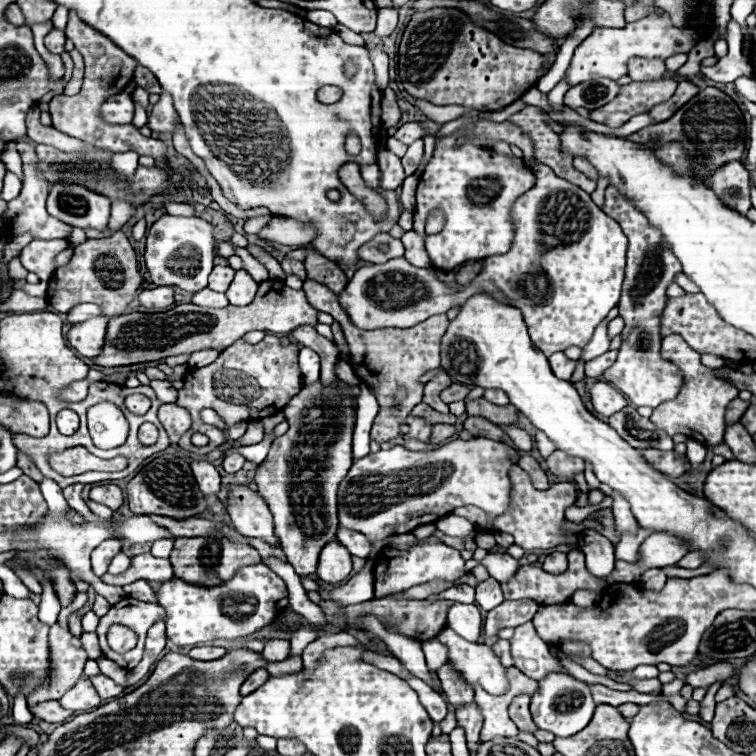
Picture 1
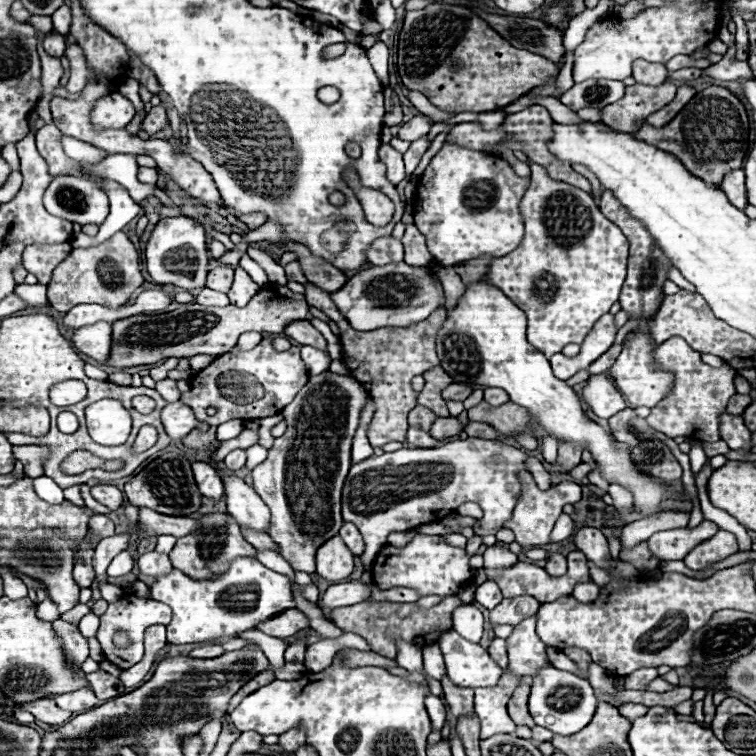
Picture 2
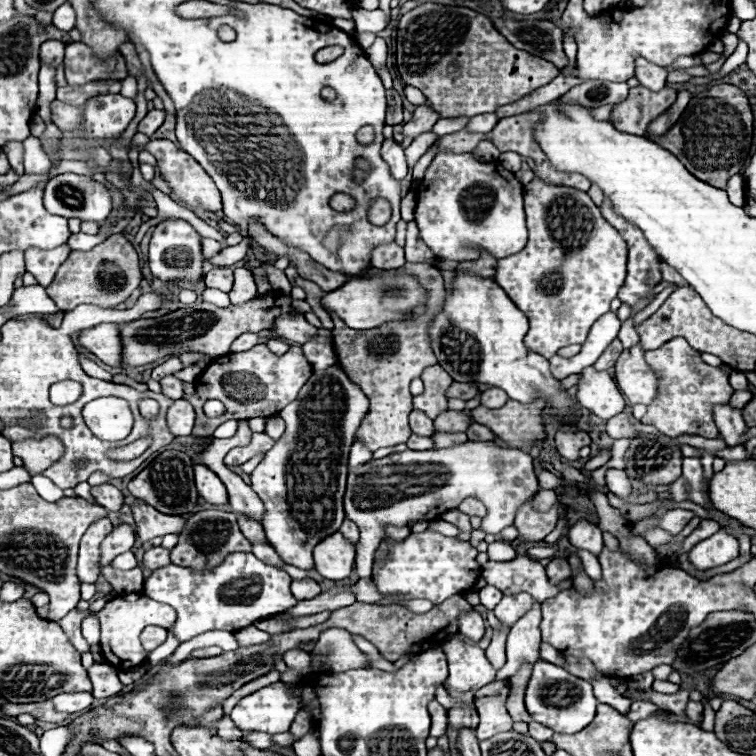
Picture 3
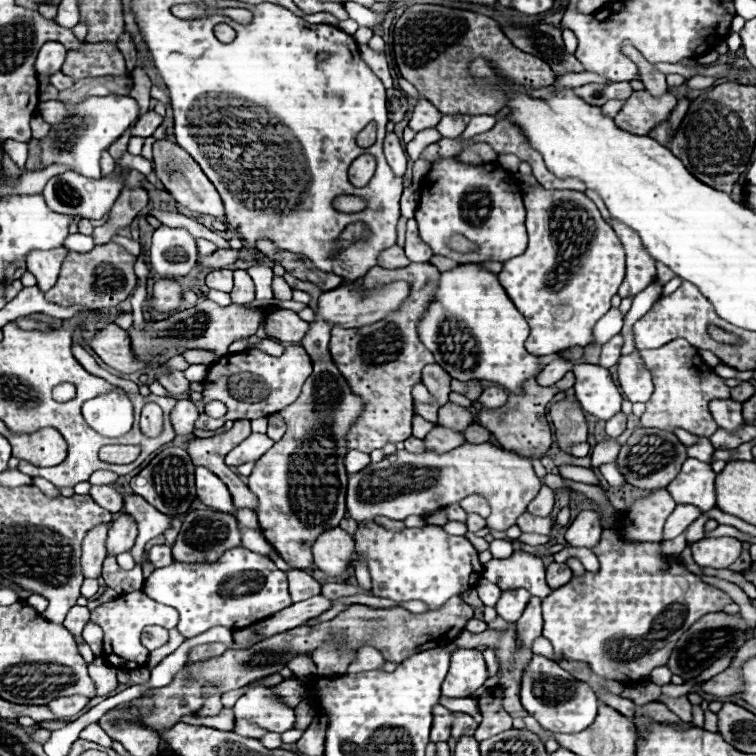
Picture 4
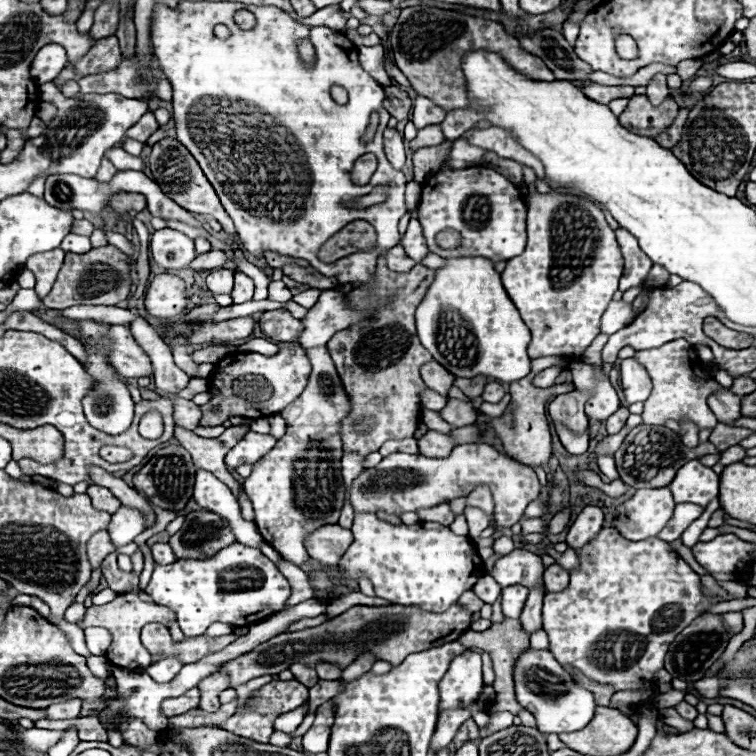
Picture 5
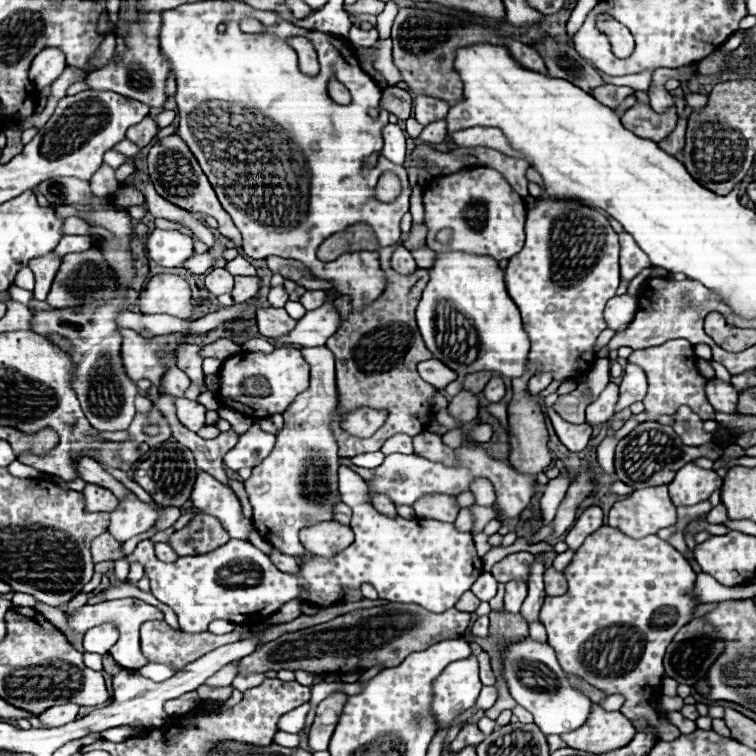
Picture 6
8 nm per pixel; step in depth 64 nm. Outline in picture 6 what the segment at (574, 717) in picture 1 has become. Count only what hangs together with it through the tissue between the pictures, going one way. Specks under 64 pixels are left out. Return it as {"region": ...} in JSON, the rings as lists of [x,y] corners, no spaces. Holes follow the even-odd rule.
{"region":[[[532,638],[520,640],[508,648],[504,678],[510,688],[512,698],[524,706],[534,716],[534,724],[548,736],[548,734],[564,734],[578,730],[586,724],[590,716],[590,698],[584,696],[580,690],[574,690],[568,682],[566,672],[558,666],[554,650],[548,644],[534,642]]]}

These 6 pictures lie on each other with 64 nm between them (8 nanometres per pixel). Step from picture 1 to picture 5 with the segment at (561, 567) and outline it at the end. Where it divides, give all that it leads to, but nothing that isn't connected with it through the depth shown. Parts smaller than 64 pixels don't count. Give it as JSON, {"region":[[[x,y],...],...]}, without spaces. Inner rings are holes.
{"region":[[[558,564],[548,566],[546,572],[544,572],[544,584],[546,584],[546,590],[548,590],[548,592],[560,592],[560,590],[564,590],[564,588],[568,586],[568,578],[570,578],[568,570],[560,568]]]}

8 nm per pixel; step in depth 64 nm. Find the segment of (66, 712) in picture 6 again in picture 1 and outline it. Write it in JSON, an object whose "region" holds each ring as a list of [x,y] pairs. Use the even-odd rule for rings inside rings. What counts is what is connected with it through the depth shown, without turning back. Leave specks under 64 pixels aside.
{"region":[[[82,676],[76,686],[72,690],[68,690],[62,698],[60,698],[60,704],[66,708],[66,710],[72,710],[72,712],[88,712],[88,710],[94,710],[102,704],[102,698],[96,694],[90,678]]]}

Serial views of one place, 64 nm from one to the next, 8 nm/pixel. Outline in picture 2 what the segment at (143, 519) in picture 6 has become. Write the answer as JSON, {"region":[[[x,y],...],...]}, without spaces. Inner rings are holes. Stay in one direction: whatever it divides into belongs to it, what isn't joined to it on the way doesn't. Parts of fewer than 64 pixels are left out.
{"region":[[[114,534],[114,536],[100,540],[100,544],[94,548],[94,558],[92,558],[96,576],[106,574],[106,568],[112,562],[112,558],[120,554],[122,550],[126,550],[128,544],[130,544],[130,534]]]}

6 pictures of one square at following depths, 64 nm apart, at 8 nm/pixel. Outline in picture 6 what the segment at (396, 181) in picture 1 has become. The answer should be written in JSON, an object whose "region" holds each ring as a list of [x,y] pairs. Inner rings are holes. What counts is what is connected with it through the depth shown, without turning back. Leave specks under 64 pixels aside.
{"region":[[[388,124],[382,132],[384,132],[384,150],[382,150],[382,154],[390,162],[402,166],[404,158],[406,158],[406,138],[404,138],[404,132],[400,130],[398,124]]]}

